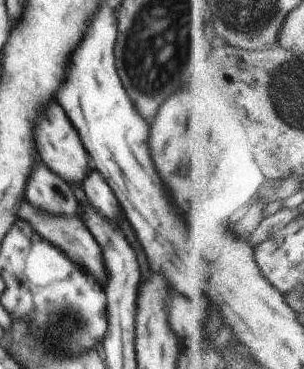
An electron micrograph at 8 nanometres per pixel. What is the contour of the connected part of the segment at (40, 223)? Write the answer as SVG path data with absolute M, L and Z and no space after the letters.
M28 201L20 203L20 211L18 211L18 219L30 223L30 227L44 237L48 243L59 247L74 263L77 263L84 271L90 272L100 283L104 283L106 277L106 269L102 263L102 251L98 247L98 243L94 241L94 237L90 235L90 230L80 221L78 215L74 217L58 217L58 215L50 215L44 211L38 211L36 207L32 207Z

